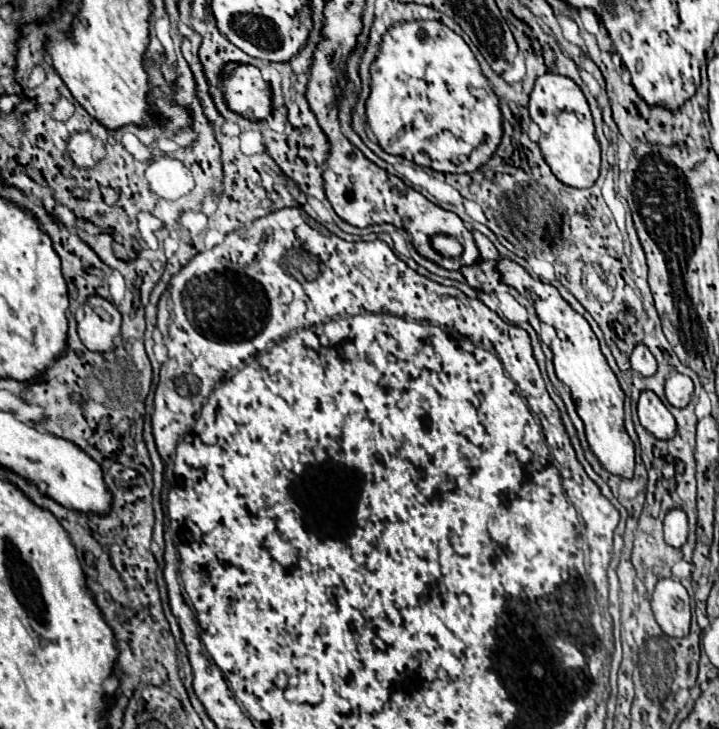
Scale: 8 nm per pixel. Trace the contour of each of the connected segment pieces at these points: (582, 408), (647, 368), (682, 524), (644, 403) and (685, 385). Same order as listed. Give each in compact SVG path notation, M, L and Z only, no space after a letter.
M503 258L499 262L499 272L503 274L503 280L509 286L513 286L521 296L533 302L539 320L545 324L551 324L557 330L557 338L551 342L555 372L557 372L557 378L571 388L571 396L573 396L577 414L585 424L585 434L593 454L599 458L603 468L609 470L611 474L621 478L631 478L635 468L635 448L623 426L625 394L617 382L617 376L609 368L607 358L603 356L599 348L599 340L591 330L589 322L581 314L577 314L551 284L543 284L531 278L531 274L517 262Z
M639 344L633 350L633 354L631 354L631 370L635 370L637 374L641 374L645 378L649 378L649 376L653 376L657 372L657 362L655 362L653 354L649 352L649 348Z
M671 510L665 520L663 520L663 528L665 528L665 542L673 548L681 548L687 542L687 516L681 510Z
M643 392L639 398L639 420L641 426L651 432L657 440L671 440L677 434L677 422L673 414L653 392Z
M673 372L667 382L665 382L665 396L671 406L675 408L685 408L691 402L693 394L693 382L689 376Z

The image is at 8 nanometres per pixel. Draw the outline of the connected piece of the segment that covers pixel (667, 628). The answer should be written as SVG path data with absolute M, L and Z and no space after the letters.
M667 578L655 584L651 594L651 608L659 628L671 638L685 638L691 624L689 594L679 580Z

